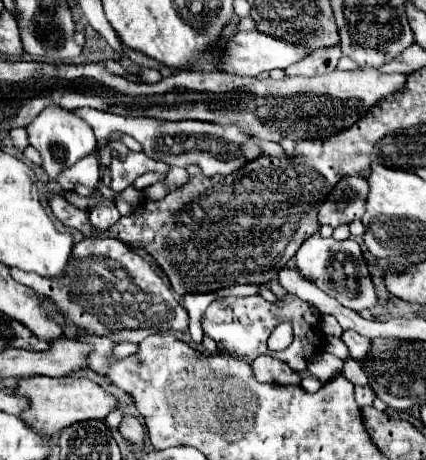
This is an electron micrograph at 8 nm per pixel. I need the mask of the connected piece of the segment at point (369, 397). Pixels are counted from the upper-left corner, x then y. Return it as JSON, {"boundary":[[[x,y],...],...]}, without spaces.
{"boundary":[[[358,385],[358,387],[356,387],[356,401],[358,401],[360,407],[364,407],[364,405],[372,405],[374,399],[376,399],[376,393],[372,391],[370,385],[364,385],[364,387]]]}

